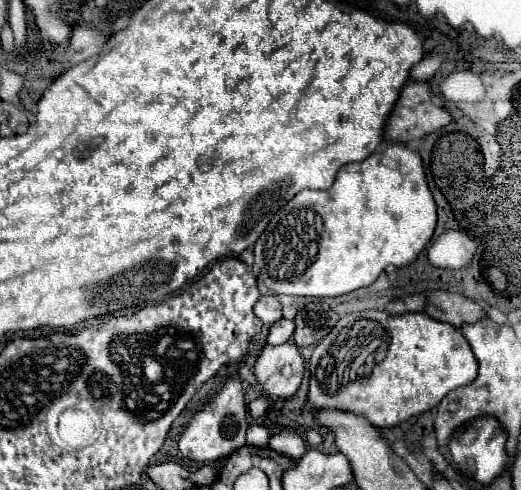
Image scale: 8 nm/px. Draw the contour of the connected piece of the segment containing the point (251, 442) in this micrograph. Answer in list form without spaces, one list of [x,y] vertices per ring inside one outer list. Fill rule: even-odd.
[[[252,424],[248,428],[248,434],[246,434],[248,446],[268,446],[268,440],[270,440],[270,430],[266,426]]]

